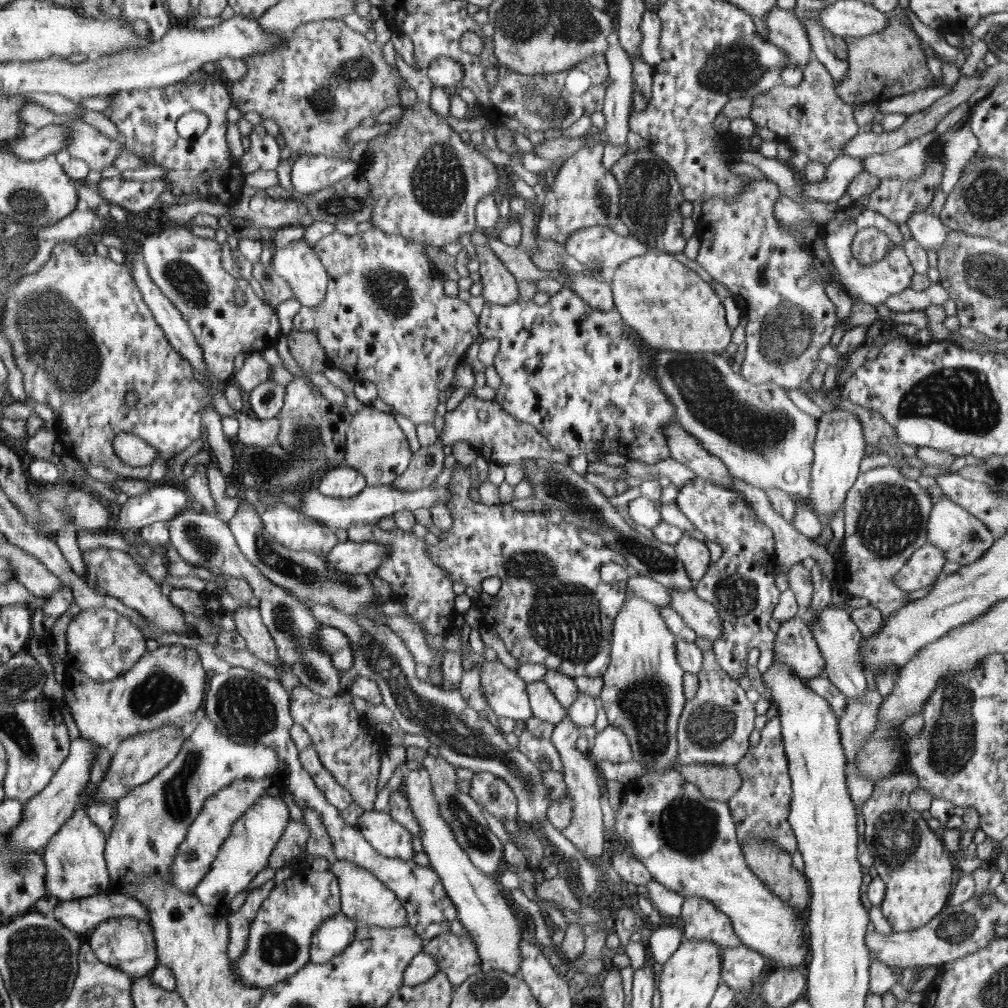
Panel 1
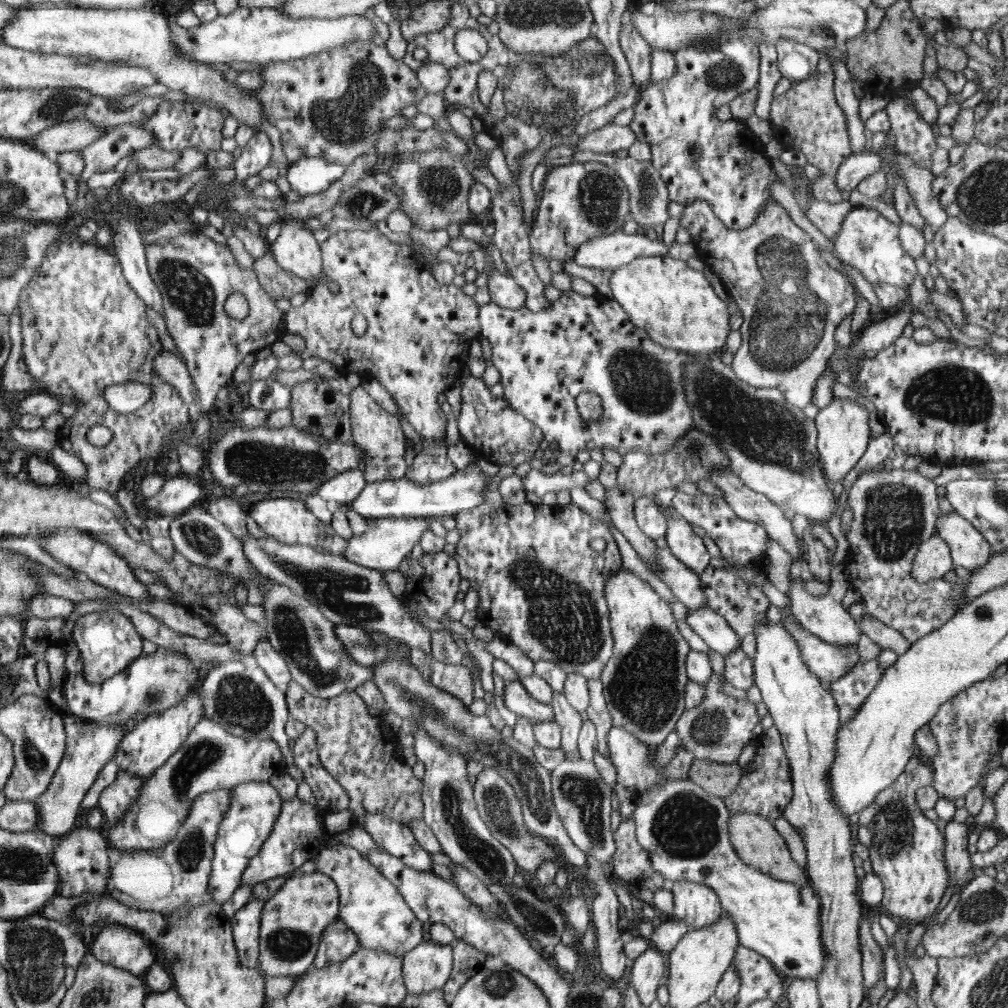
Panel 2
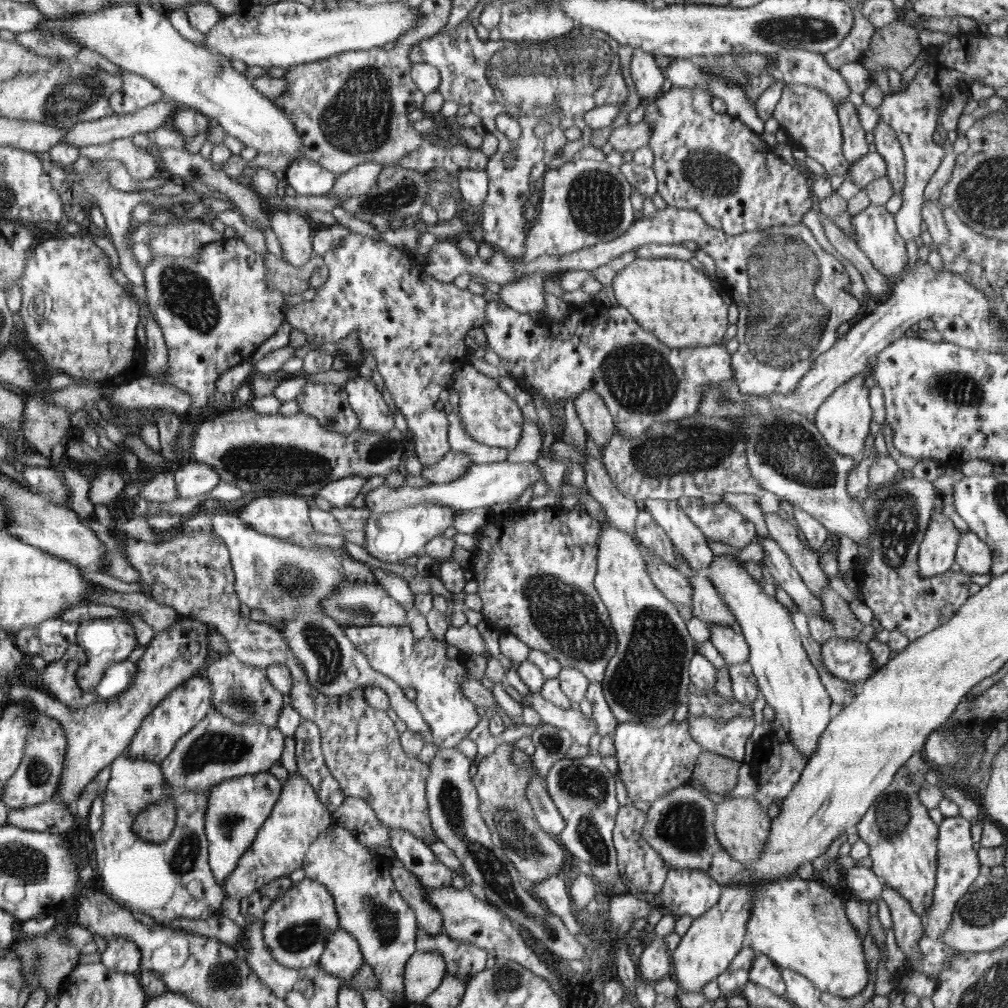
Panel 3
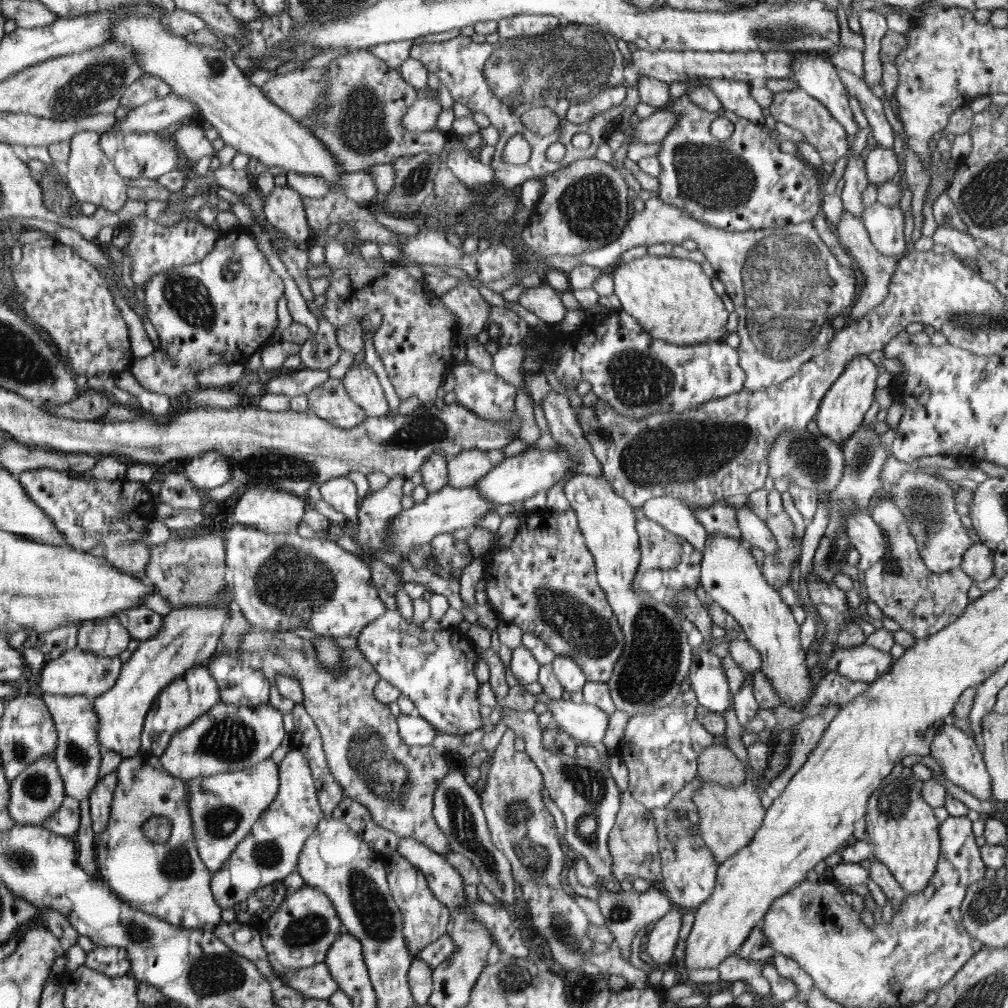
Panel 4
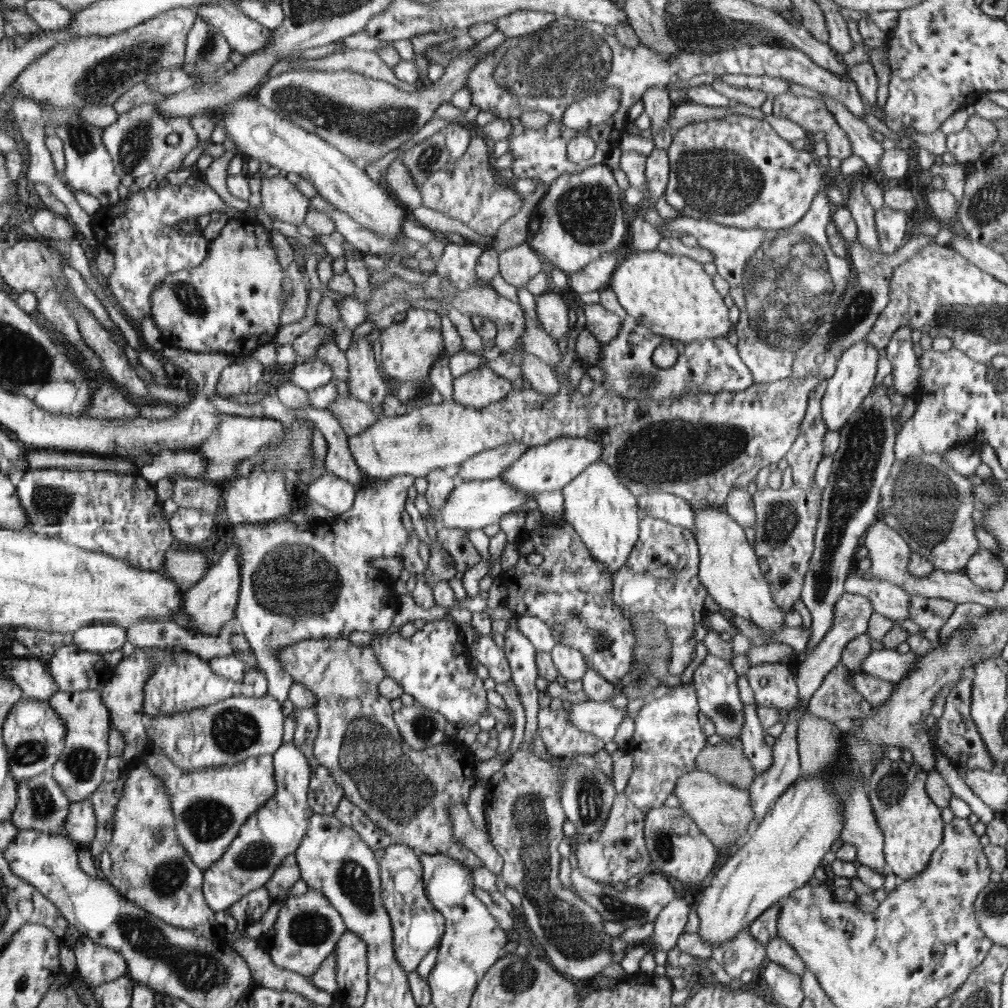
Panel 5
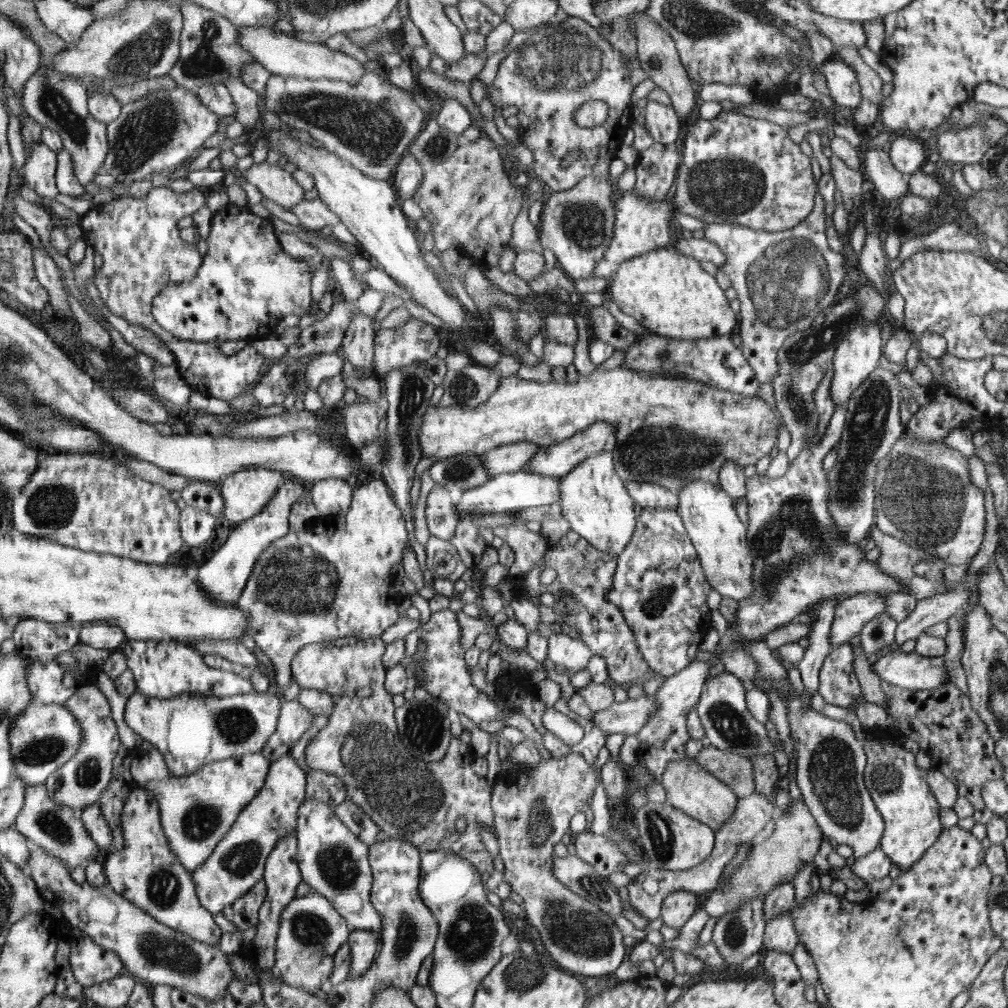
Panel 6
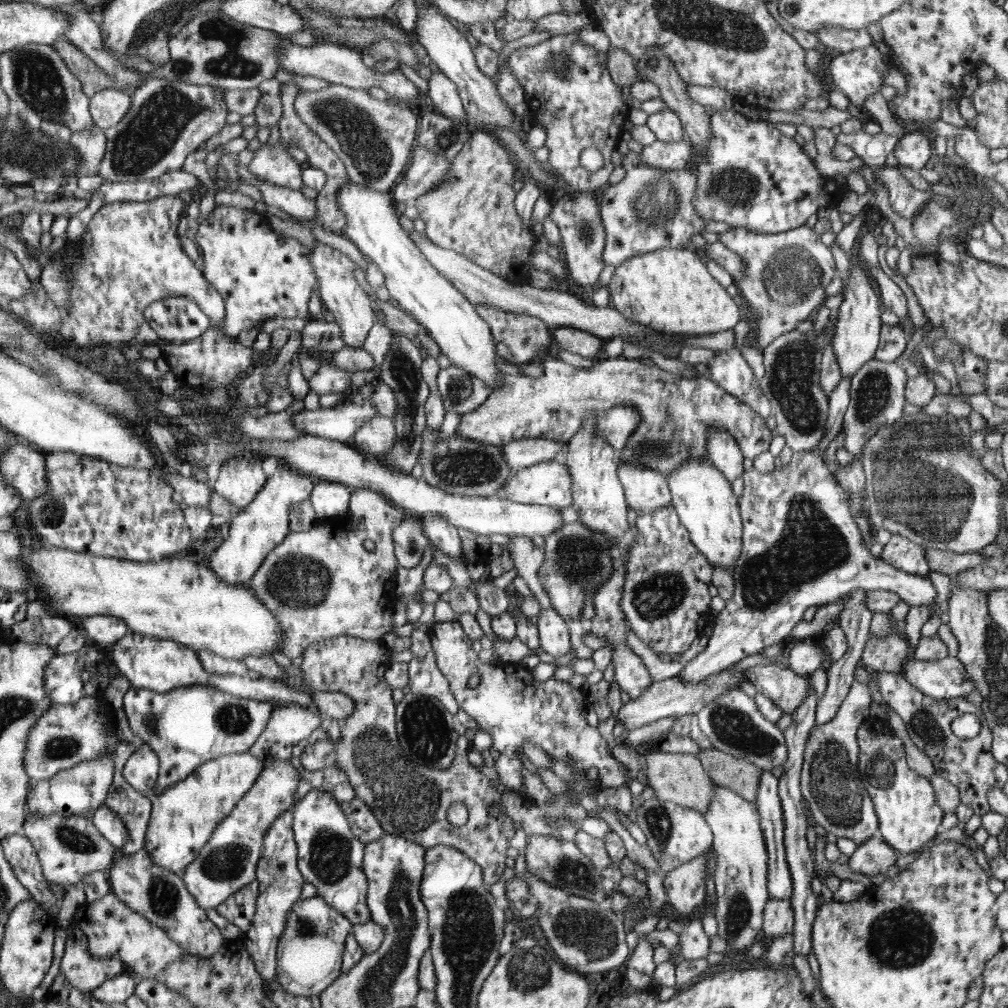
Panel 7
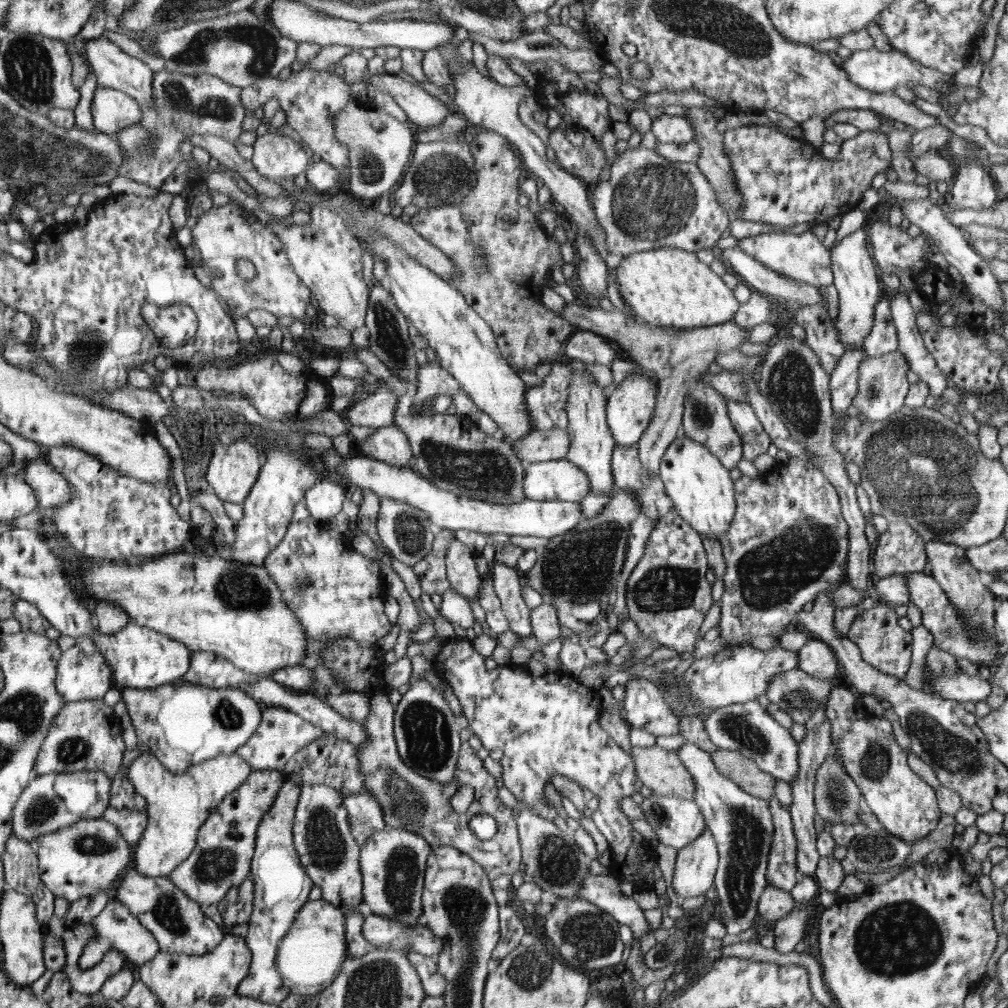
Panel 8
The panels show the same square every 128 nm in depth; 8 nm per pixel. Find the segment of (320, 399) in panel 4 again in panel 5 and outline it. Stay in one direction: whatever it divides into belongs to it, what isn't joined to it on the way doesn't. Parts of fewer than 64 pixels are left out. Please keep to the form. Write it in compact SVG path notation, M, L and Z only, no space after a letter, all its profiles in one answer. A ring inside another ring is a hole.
M336 395L336 399L330 402L327 409L334 414L334 418L338 420L340 427L348 437L372 427L383 414L382 405L365 403L351 395Z

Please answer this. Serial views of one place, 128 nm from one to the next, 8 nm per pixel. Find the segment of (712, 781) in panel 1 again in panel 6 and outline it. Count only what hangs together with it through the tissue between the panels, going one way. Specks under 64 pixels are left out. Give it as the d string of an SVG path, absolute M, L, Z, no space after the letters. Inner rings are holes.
M706 743L694 760L718 777L718 780L730 785L738 798L743 799L755 791L754 770L750 758Z

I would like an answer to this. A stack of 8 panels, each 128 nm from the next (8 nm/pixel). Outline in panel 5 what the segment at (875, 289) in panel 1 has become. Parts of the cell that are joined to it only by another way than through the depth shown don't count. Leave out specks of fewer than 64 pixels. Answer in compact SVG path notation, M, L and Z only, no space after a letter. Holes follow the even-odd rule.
M886 205L876 210L874 222L879 247L883 254L892 254L904 245L908 219L908 213L888 208Z

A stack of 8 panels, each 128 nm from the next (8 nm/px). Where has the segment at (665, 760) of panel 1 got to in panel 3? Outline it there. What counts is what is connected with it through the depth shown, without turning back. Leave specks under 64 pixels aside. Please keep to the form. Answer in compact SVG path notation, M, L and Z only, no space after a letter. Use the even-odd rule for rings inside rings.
M608 518L607 526L601 528L596 590L609 610L618 640L617 654L610 659L608 672L600 682L603 693L618 724L641 723L663 728L676 714L676 708L680 708L688 700L686 692L691 679L688 678L688 662L694 656L694 642L672 601L668 602L665 594L660 589L654 588L637 536L630 532L622 532L620 528L612 525Z

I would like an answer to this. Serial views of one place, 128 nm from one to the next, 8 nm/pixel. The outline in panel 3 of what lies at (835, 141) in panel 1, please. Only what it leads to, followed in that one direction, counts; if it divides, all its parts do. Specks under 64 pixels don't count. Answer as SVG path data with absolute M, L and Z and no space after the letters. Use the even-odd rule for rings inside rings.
M858 8L852 31L838 45L838 48L834 48L824 55L826 62L830 64L830 68L838 70L840 66L858 60L861 52L869 46L869 41L876 30L874 24L868 18L865 18L864 14L860 14L860 8ZM787 84L781 100L773 112L774 118L788 137L793 147L802 148L807 156L817 160L828 177L844 176L849 169L849 162L843 153L843 132L839 121L837 106L826 92L806 85Z

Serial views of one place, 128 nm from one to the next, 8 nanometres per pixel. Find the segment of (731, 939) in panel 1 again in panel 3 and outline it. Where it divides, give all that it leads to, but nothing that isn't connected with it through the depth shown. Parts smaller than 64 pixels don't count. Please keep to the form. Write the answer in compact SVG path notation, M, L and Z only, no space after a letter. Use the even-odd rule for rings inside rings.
M670 868L660 896L664 912L700 919L720 902L722 885L698 868Z

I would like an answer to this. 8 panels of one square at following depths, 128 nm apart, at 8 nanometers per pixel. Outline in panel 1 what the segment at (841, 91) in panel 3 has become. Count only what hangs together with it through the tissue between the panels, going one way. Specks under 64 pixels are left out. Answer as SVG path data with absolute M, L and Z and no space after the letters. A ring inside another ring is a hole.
M780 6L773 8L769 15L765 16L765 28L768 29L768 41L786 50L788 55L786 66L802 68L808 66L812 48L803 24L799 22L794 10Z

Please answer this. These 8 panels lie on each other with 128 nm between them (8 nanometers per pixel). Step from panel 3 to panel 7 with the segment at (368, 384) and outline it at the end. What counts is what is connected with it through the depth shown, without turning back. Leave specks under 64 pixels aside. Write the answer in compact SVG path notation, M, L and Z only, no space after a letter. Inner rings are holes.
M317 242L310 249L310 261L317 276L316 293L320 295L323 307L334 315L335 321L342 329L345 346L362 349L362 344L369 336L370 328L376 323L375 314L372 314L370 298L362 292L358 282L352 276L352 262L339 249Z

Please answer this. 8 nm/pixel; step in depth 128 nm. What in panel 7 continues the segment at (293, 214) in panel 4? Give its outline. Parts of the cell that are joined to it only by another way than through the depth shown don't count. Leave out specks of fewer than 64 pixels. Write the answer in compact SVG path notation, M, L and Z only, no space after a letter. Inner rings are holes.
M266 142L256 152L248 165L248 170L262 182L299 190L302 188L302 170L298 162L287 152L281 143L271 145Z

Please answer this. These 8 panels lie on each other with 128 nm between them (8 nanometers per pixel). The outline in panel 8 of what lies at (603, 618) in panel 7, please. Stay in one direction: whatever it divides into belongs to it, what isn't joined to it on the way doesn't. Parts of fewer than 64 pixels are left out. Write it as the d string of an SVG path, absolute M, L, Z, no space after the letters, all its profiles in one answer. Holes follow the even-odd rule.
M633 677L625 690L621 705L623 717L631 728L644 728L656 737L676 735L682 730L680 718L673 714L662 690L651 680Z

